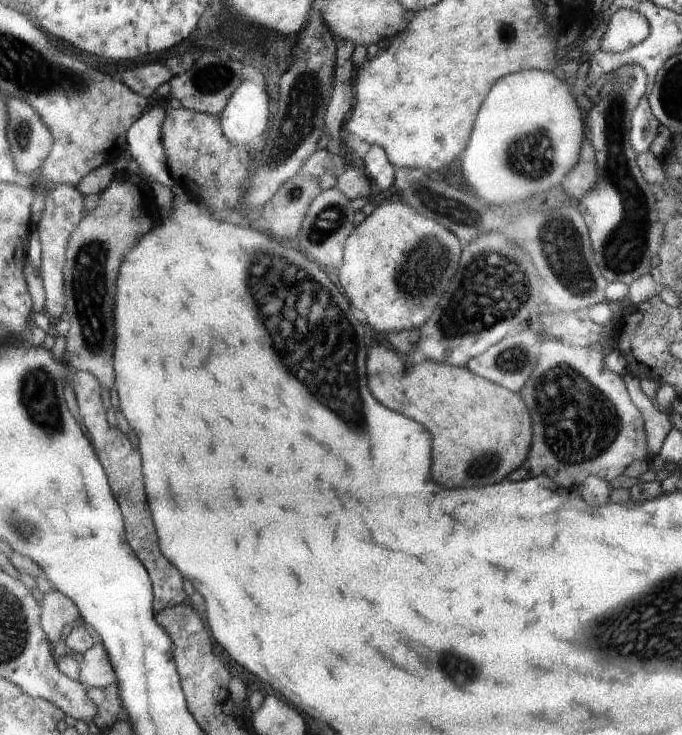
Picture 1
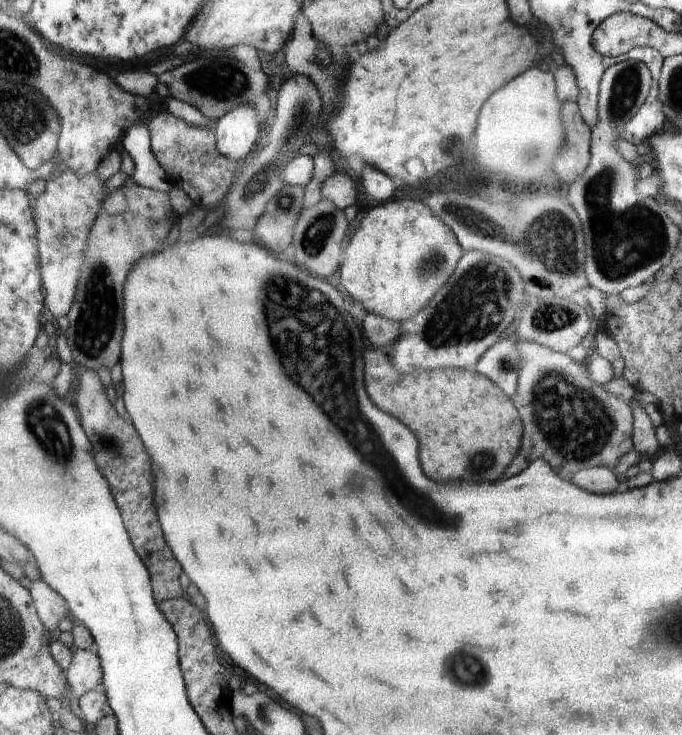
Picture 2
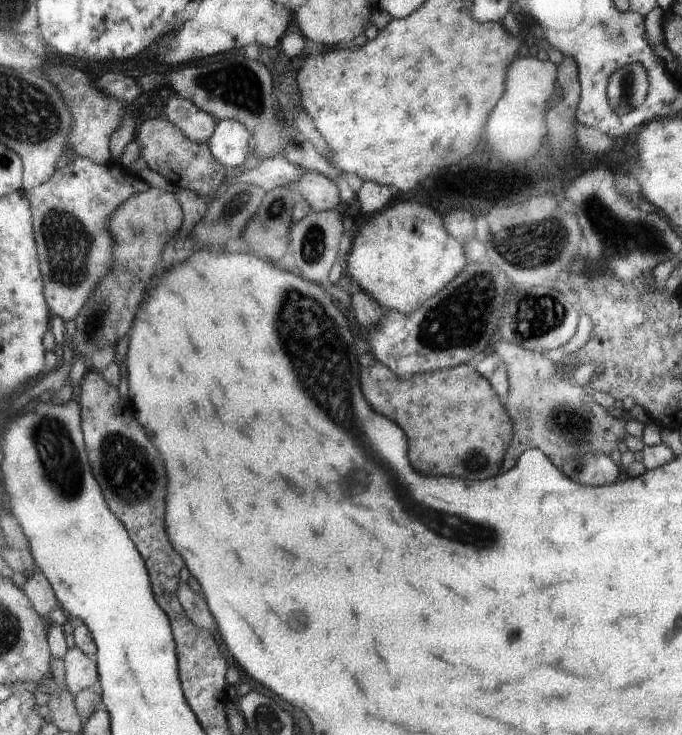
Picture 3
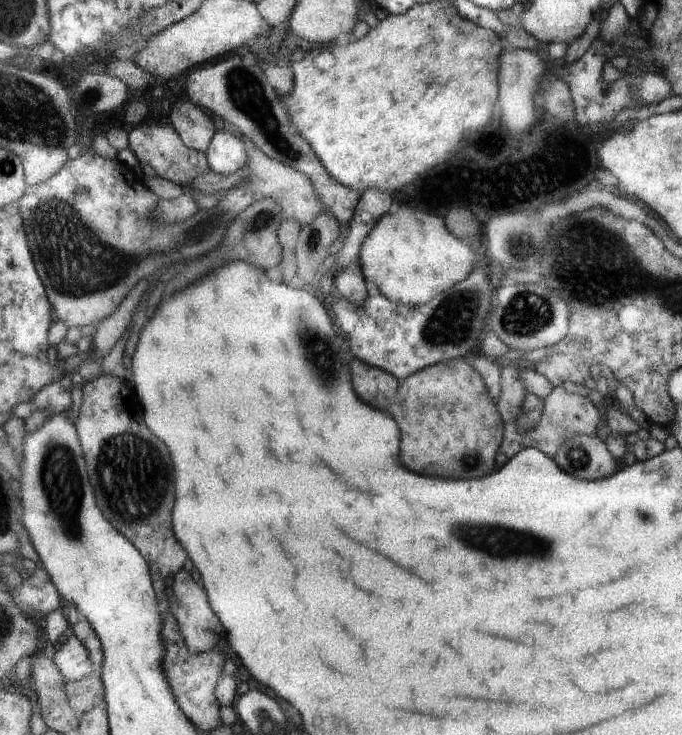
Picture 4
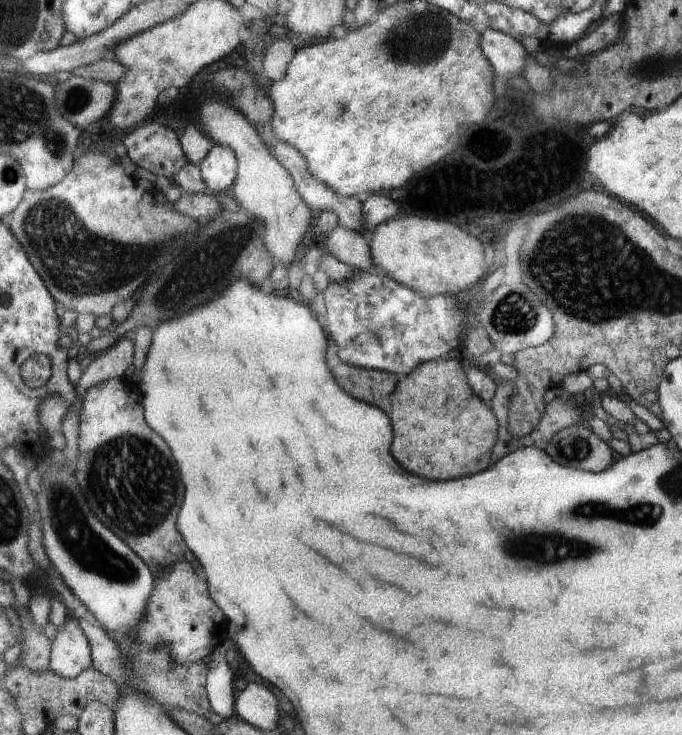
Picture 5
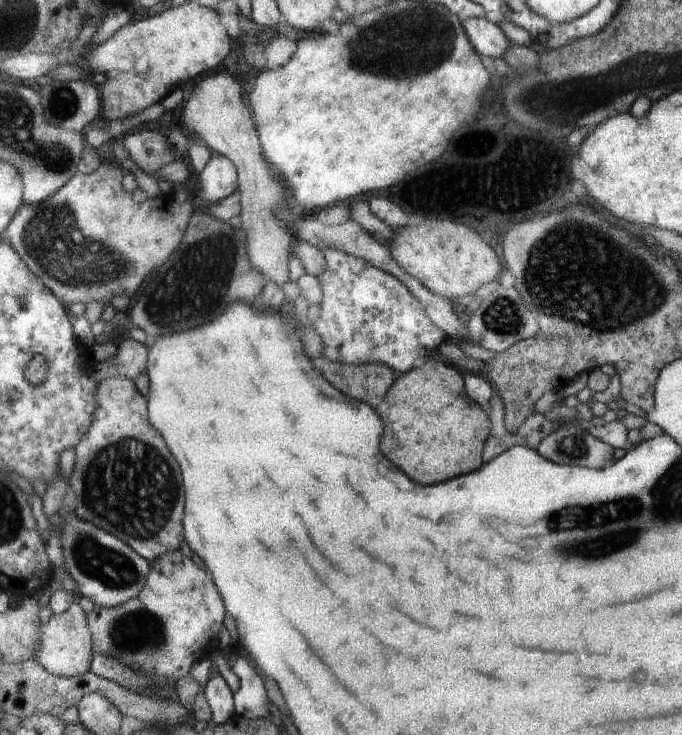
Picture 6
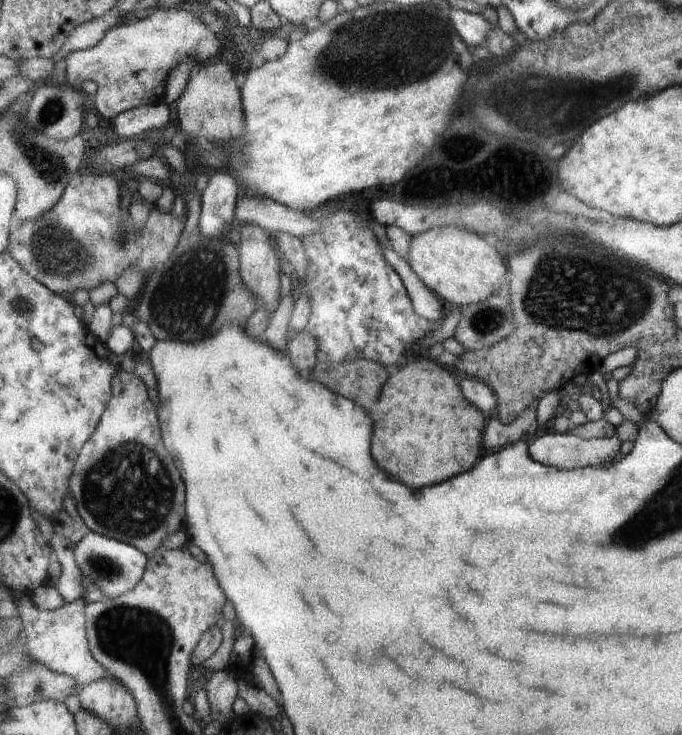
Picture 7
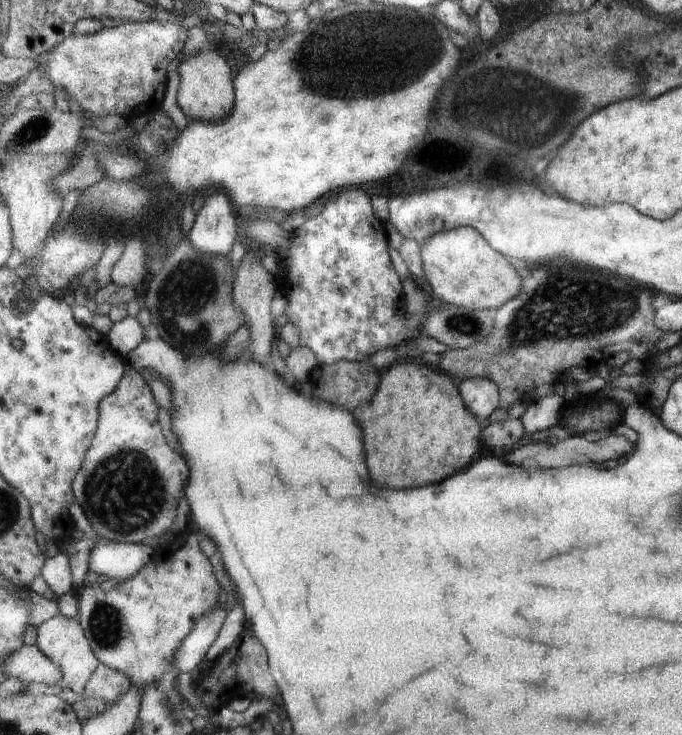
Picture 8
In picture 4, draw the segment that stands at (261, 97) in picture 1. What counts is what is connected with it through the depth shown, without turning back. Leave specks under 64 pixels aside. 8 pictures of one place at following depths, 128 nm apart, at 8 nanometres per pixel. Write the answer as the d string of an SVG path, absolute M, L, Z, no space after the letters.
M229 126L215 133L211 146L205 153L212 172L233 174L248 164L248 152L244 140Z

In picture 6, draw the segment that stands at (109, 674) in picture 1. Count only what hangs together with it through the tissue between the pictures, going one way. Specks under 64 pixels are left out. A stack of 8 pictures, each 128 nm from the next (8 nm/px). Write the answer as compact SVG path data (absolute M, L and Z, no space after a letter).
M75 602L67 612L53 614L42 626L42 647L37 660L51 673L60 677L76 677L92 670L95 653L88 614Z

